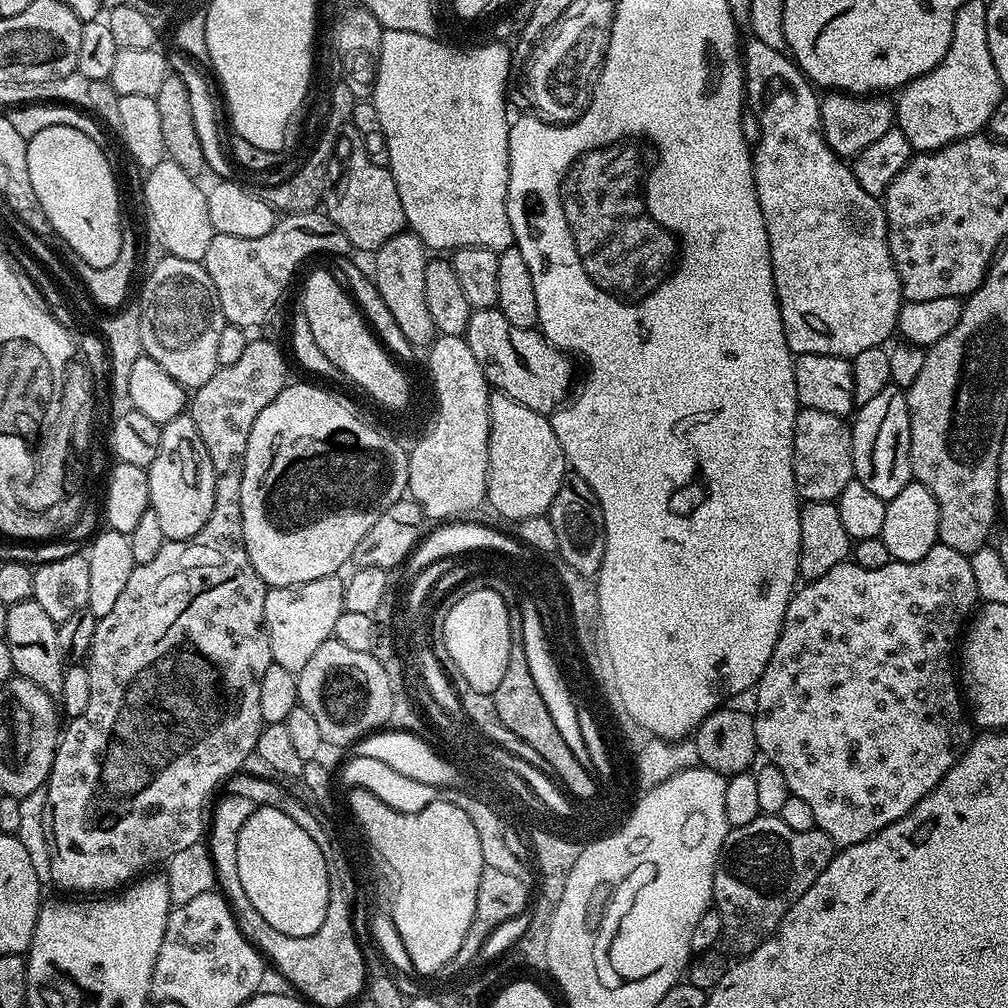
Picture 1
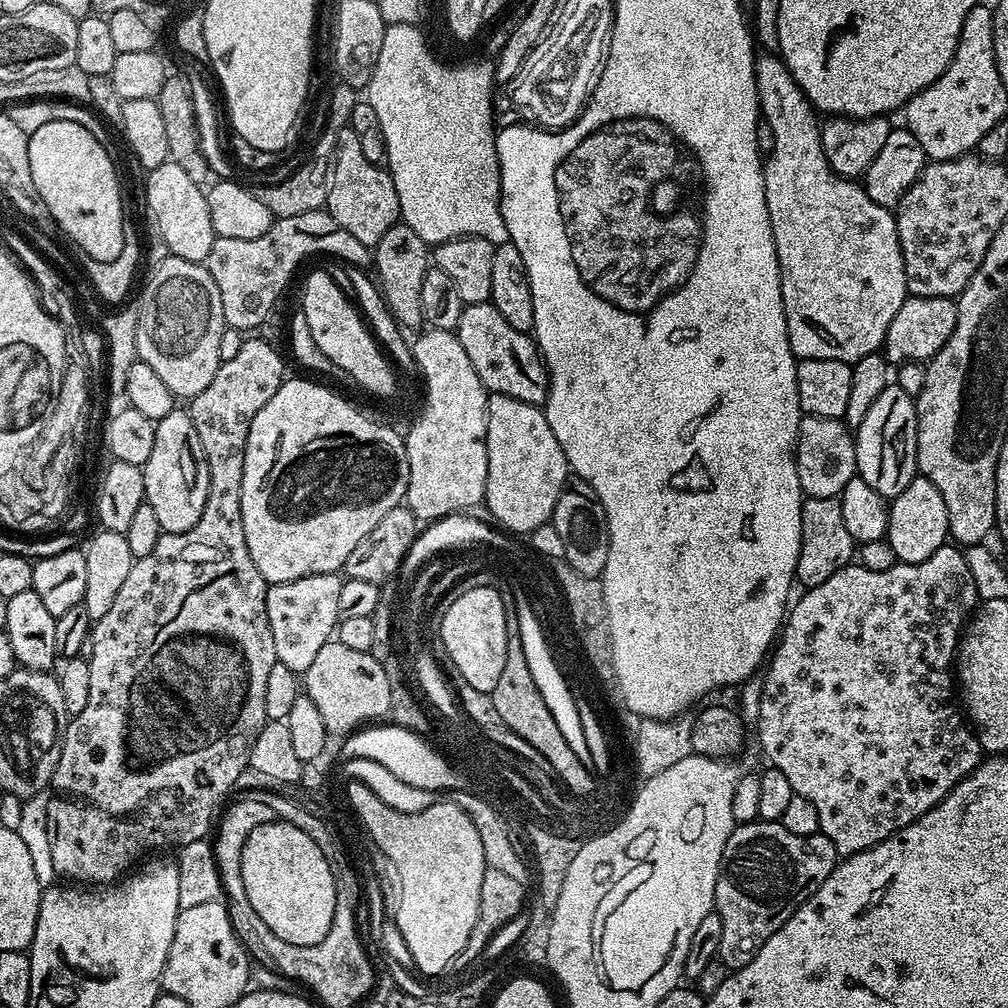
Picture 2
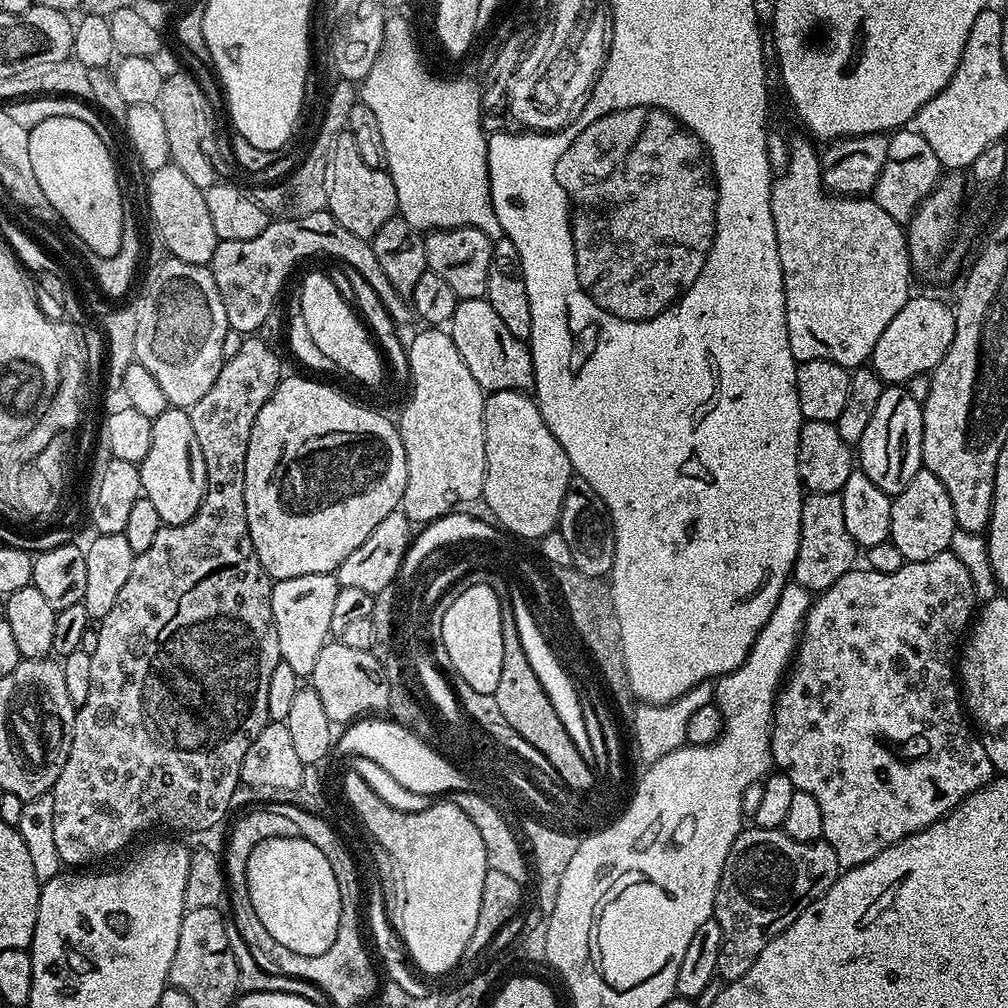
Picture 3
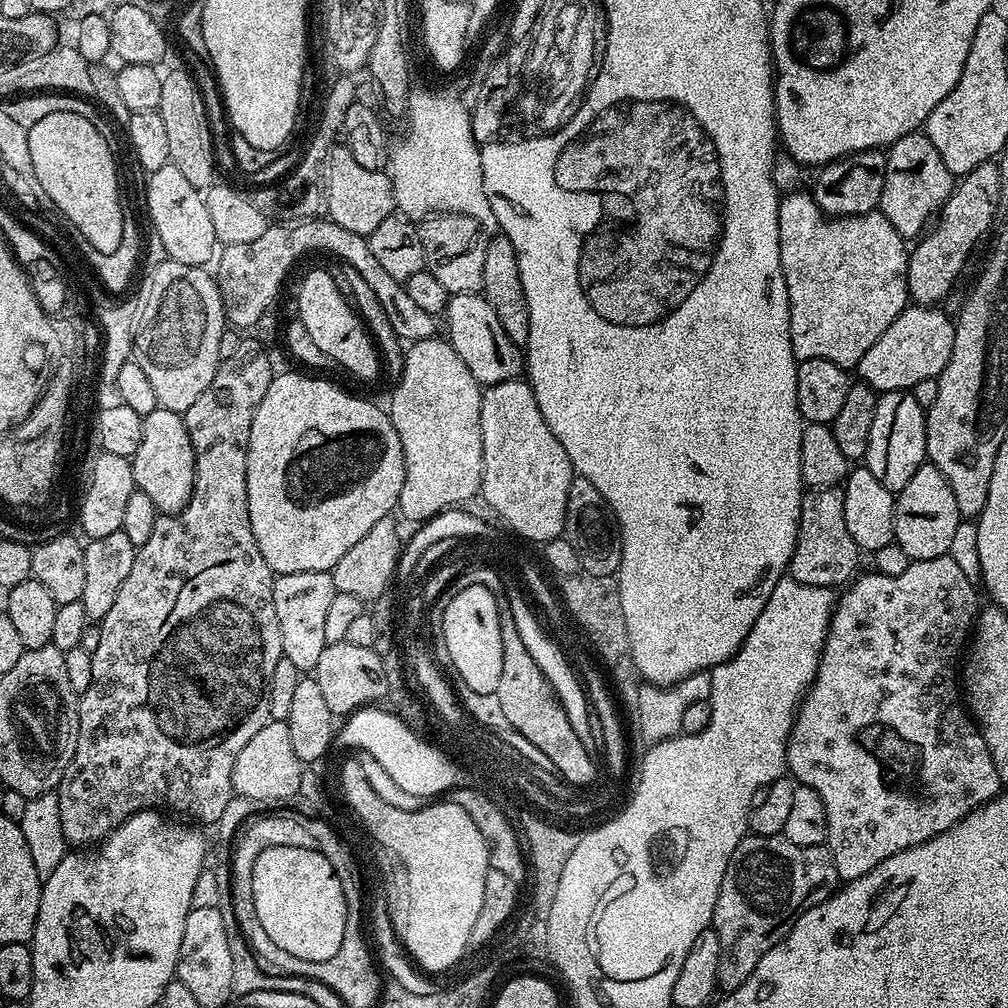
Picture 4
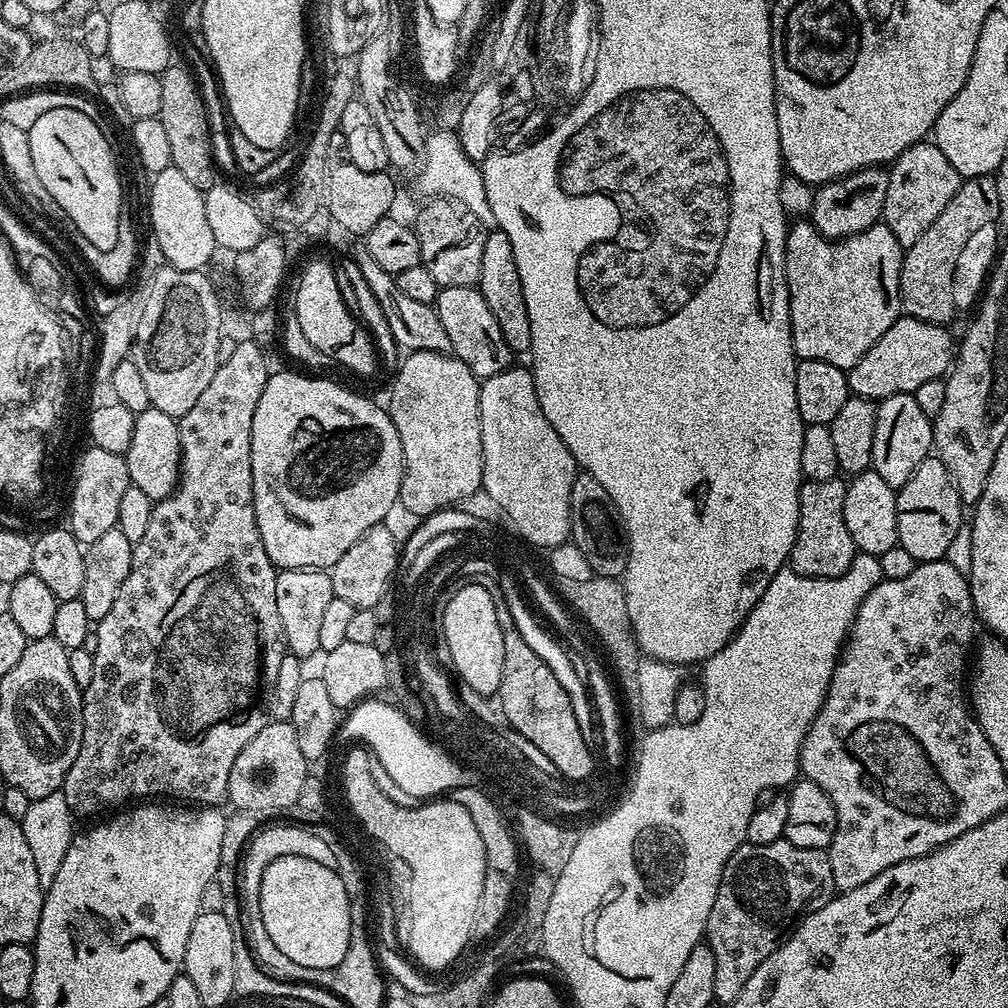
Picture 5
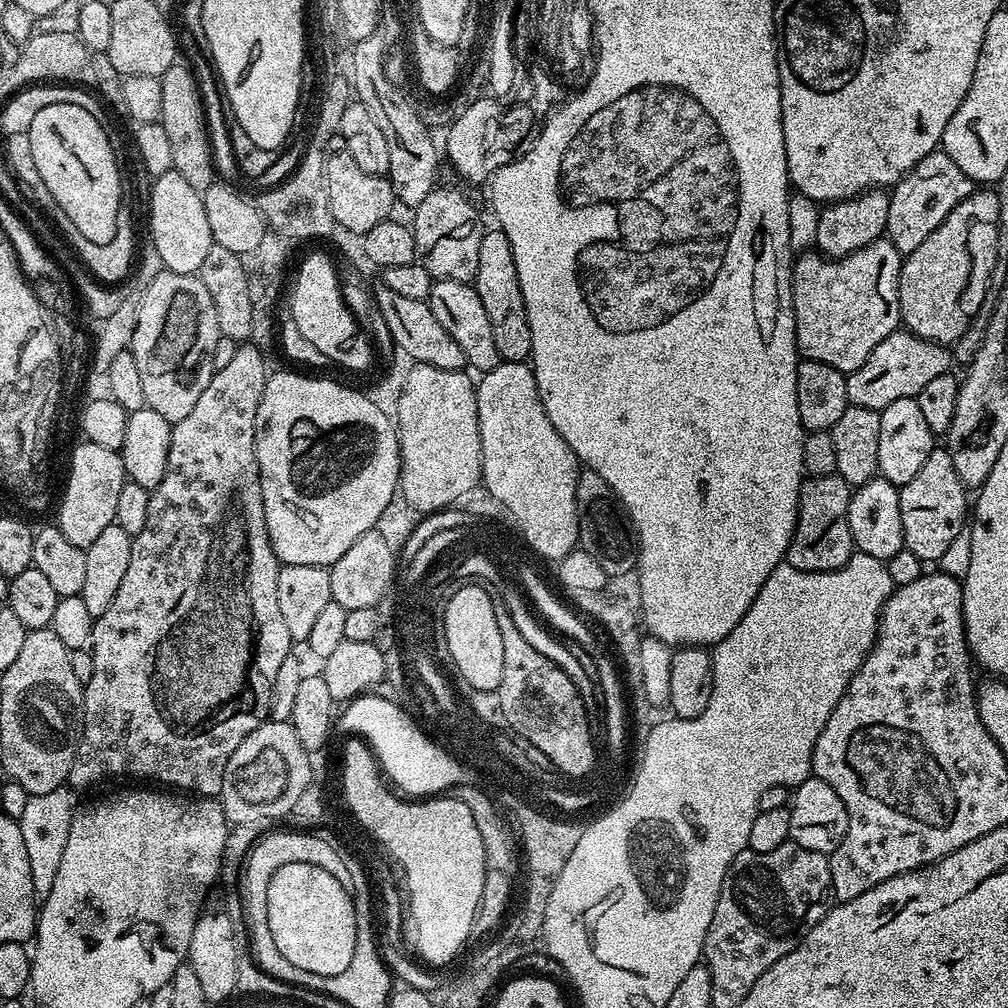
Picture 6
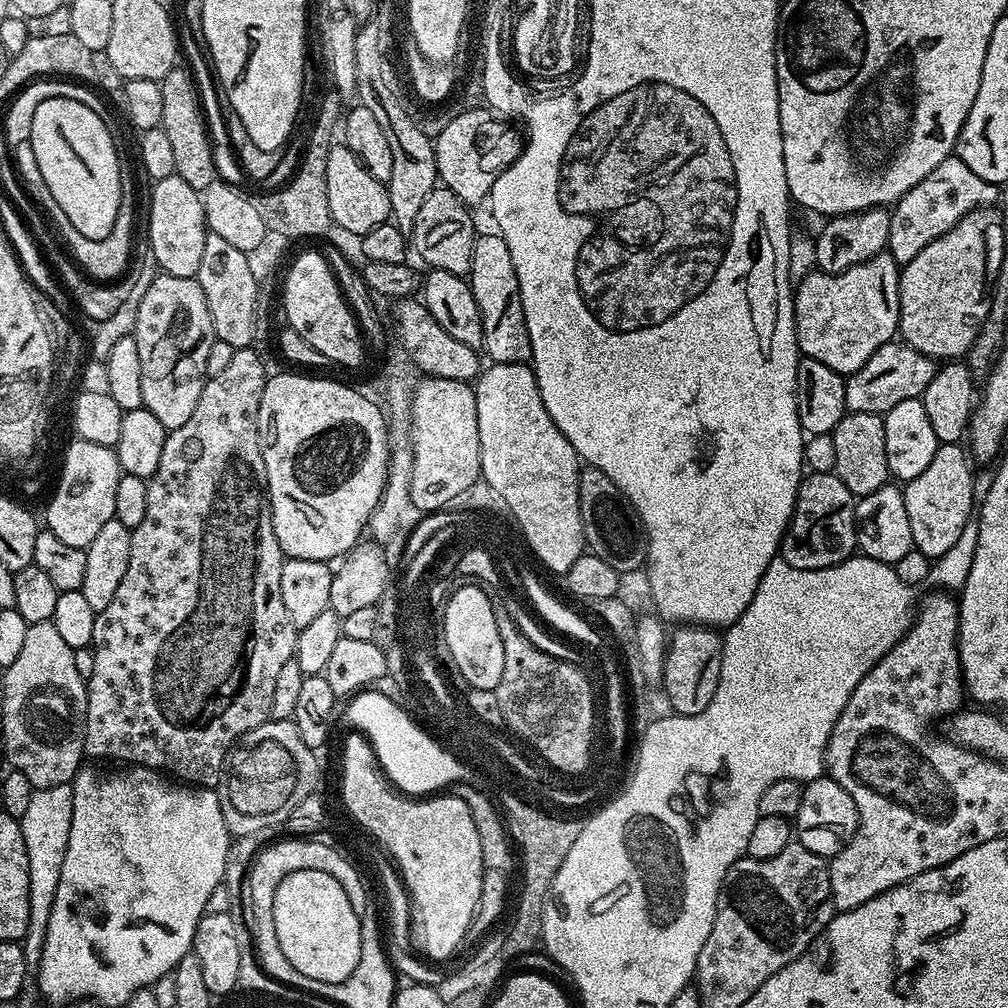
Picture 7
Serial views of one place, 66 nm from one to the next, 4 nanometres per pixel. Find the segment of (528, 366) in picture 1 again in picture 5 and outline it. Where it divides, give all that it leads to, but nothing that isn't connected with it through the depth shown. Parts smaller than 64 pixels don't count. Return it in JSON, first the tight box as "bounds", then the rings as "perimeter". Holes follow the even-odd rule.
{"bounds":[434,287,513,381],"perimeter":[[[479,287],[441,288],[434,307],[438,318],[442,318],[446,335],[450,337],[451,355],[458,357],[481,381],[489,380],[494,374],[513,367],[512,348],[506,346],[506,338],[502,338],[498,321],[495,320],[494,314],[490,314],[490,306],[486,306],[486,298],[482,298]]]}

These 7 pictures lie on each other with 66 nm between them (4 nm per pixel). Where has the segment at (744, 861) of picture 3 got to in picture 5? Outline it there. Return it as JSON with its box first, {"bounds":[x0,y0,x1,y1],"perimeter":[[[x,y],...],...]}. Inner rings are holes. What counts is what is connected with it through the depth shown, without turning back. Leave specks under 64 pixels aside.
{"bounds":[706,840,837,1005],"perimeter":[[[789,840],[750,844],[745,842],[739,850],[726,862],[726,870],[722,870],[722,882],[718,886],[718,894],[714,898],[714,910],[710,910],[706,943],[714,950],[714,994],[721,1005],[728,1005],[742,994],[742,986],[750,982],[750,974],[762,966],[788,941],[792,931],[804,921],[814,910],[822,910],[826,902],[837,895],[834,873],[830,870],[830,858],[822,848],[803,848],[794,846]]]}

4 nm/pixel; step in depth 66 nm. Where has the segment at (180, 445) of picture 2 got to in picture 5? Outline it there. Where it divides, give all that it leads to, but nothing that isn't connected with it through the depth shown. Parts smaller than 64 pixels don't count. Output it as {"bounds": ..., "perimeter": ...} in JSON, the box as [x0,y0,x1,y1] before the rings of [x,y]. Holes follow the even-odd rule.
{"bounds":[123,406,180,502],"perimeter":[[[151,406],[145,412],[136,413],[134,438],[123,457],[128,467],[130,483],[138,486],[138,490],[143,490],[146,498],[159,502],[172,495],[176,490],[177,484],[180,482],[180,426],[177,417],[170,414],[162,414],[162,410]]]}

